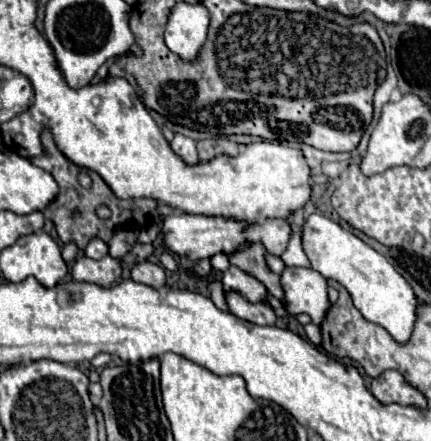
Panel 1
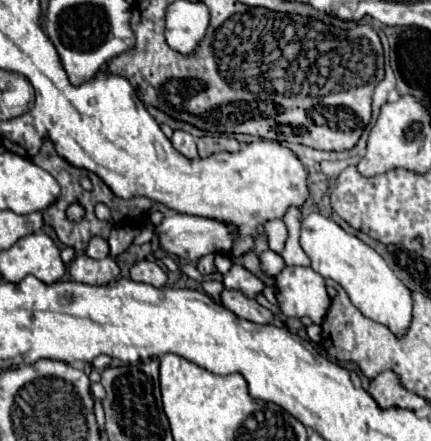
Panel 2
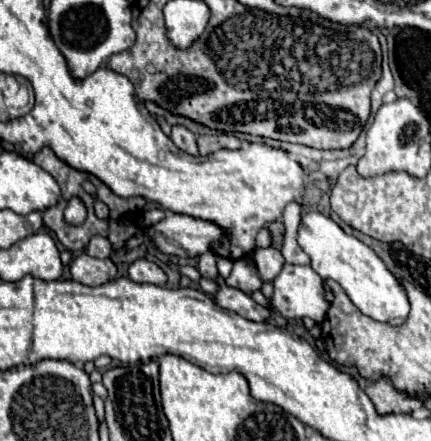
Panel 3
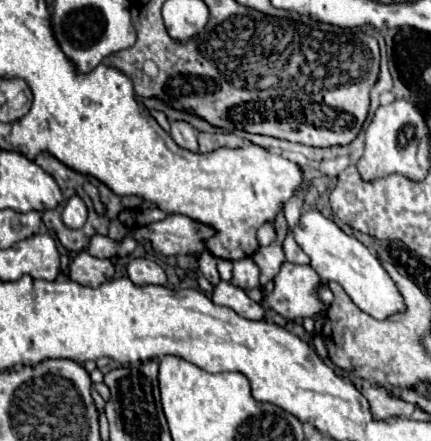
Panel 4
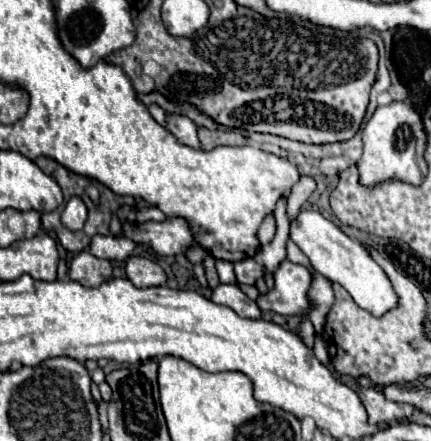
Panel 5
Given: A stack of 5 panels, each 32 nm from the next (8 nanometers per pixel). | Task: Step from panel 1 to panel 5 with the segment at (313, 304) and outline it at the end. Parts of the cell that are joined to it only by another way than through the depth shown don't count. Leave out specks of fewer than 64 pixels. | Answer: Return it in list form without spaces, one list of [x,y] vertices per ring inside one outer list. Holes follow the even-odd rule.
[[[284,260],[274,274],[274,288],[260,296],[262,310],[274,310],[282,316],[308,314],[308,284],[312,284],[310,268]]]

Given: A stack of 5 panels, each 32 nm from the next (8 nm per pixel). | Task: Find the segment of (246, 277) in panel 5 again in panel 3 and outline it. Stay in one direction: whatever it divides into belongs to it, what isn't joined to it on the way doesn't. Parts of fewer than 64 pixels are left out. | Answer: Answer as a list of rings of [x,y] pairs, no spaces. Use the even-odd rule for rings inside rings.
[[[236,260],[234,262],[234,268],[230,272],[230,276],[226,278],[226,284],[232,286],[232,288],[238,288],[242,292],[246,292],[248,296],[256,290],[262,288],[262,280],[256,272],[256,268],[248,266],[244,260]]]

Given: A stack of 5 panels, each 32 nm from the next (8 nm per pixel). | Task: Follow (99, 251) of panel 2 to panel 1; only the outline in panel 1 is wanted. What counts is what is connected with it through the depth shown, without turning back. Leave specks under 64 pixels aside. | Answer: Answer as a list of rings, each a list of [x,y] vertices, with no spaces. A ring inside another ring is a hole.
[[[94,238],[86,248],[84,248],[84,256],[88,258],[102,258],[108,254],[108,244],[102,242],[100,238]]]

